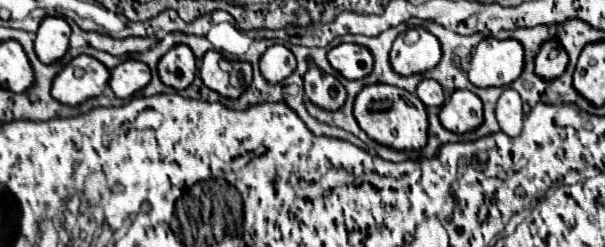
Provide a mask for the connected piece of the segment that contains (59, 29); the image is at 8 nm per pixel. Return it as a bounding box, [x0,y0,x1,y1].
[34,17,70,63]

